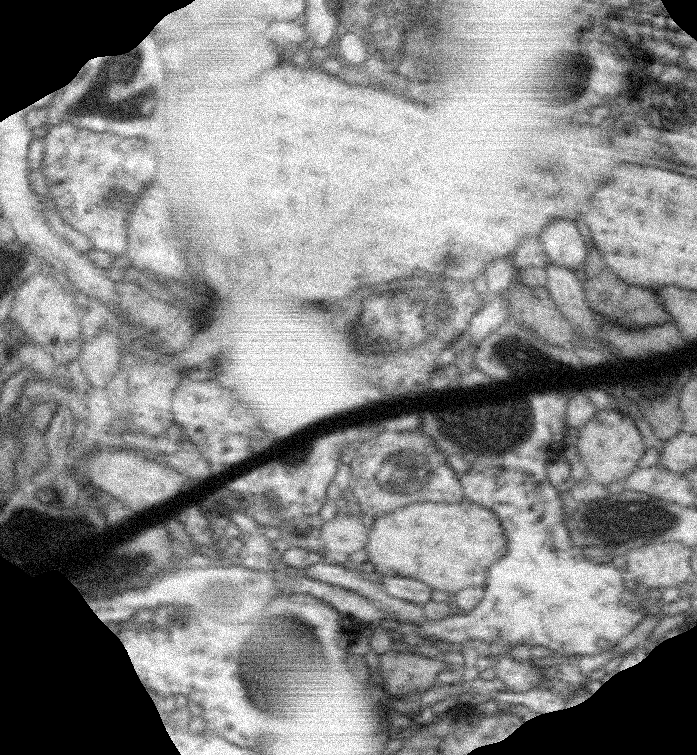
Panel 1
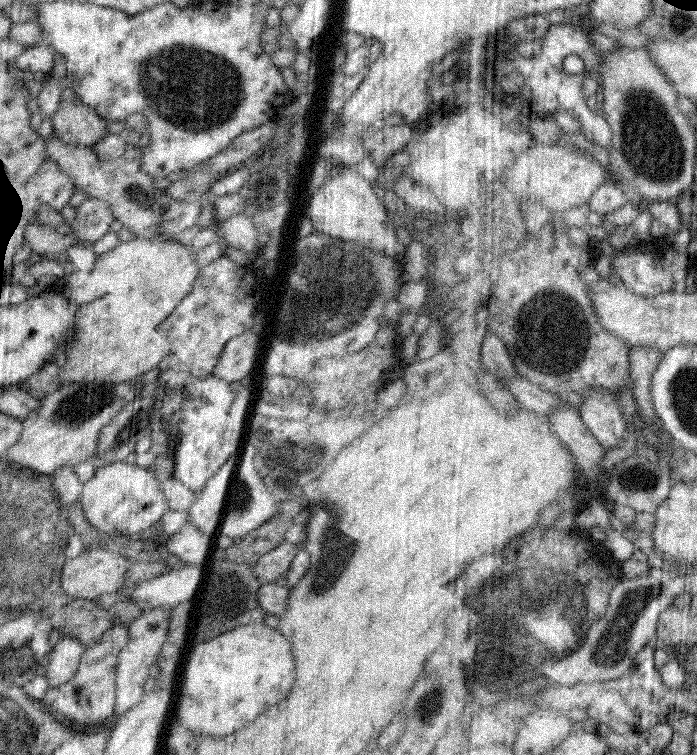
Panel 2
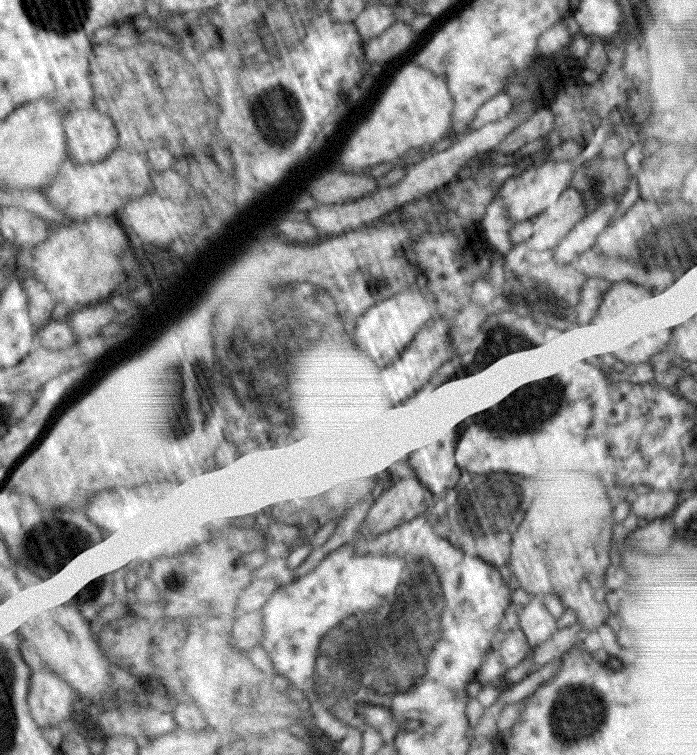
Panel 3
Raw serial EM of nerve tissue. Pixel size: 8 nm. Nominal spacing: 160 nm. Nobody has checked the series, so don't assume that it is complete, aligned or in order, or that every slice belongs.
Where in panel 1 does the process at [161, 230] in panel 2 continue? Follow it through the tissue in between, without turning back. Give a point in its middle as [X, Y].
[409, 591]

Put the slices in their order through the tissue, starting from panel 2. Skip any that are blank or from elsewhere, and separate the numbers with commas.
2, 1, 3

